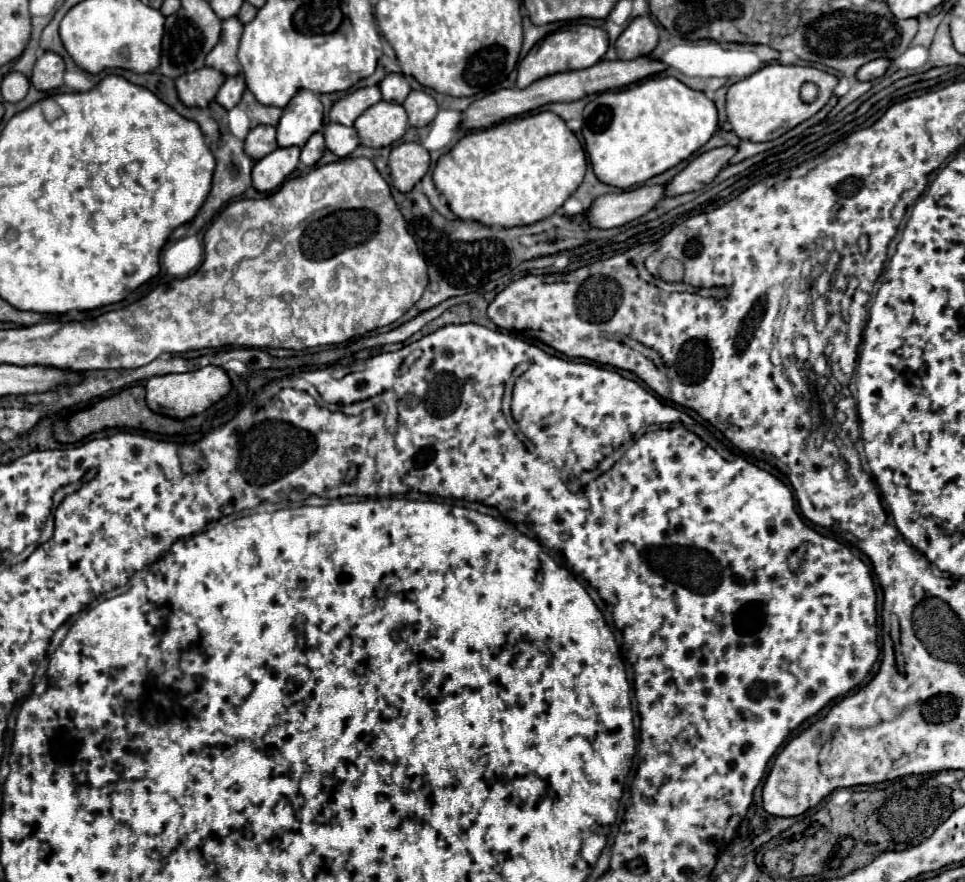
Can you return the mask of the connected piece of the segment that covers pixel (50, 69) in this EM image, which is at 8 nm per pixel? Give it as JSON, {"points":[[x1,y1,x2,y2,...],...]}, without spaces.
{"points":[[45,51,33,67,31,83,39,91,53,91,63,85,63,73,65,73,63,57,53,51]]}

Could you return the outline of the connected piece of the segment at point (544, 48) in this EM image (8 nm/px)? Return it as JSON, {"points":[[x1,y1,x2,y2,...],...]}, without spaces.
{"points":[[571,25,563,31,555,31,551,35,547,35,543,41,539,41,529,53,527,57,519,63,519,75,517,75,517,87,525,89,525,85,531,85,533,81,553,75,553,73,561,73,561,71,573,71,573,69,585,69,595,65,607,51,607,33,599,27,591,27,591,25]]}

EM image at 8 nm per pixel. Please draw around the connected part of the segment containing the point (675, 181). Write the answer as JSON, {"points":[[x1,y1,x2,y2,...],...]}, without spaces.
{"points":[[723,145,717,149,711,149,707,153,701,153,699,157,695,157,679,175,675,175,667,187,665,187,665,195,673,197,673,195,681,195,681,193,689,193,689,191,699,191,705,185,709,185,717,173,729,165,729,159,737,153,735,145]]}

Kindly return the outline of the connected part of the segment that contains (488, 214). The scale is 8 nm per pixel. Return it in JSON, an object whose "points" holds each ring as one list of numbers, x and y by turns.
{"points":[[543,111,467,133,433,169,433,183,459,219,517,227,551,217,581,185,587,159,579,139,555,113]]}

